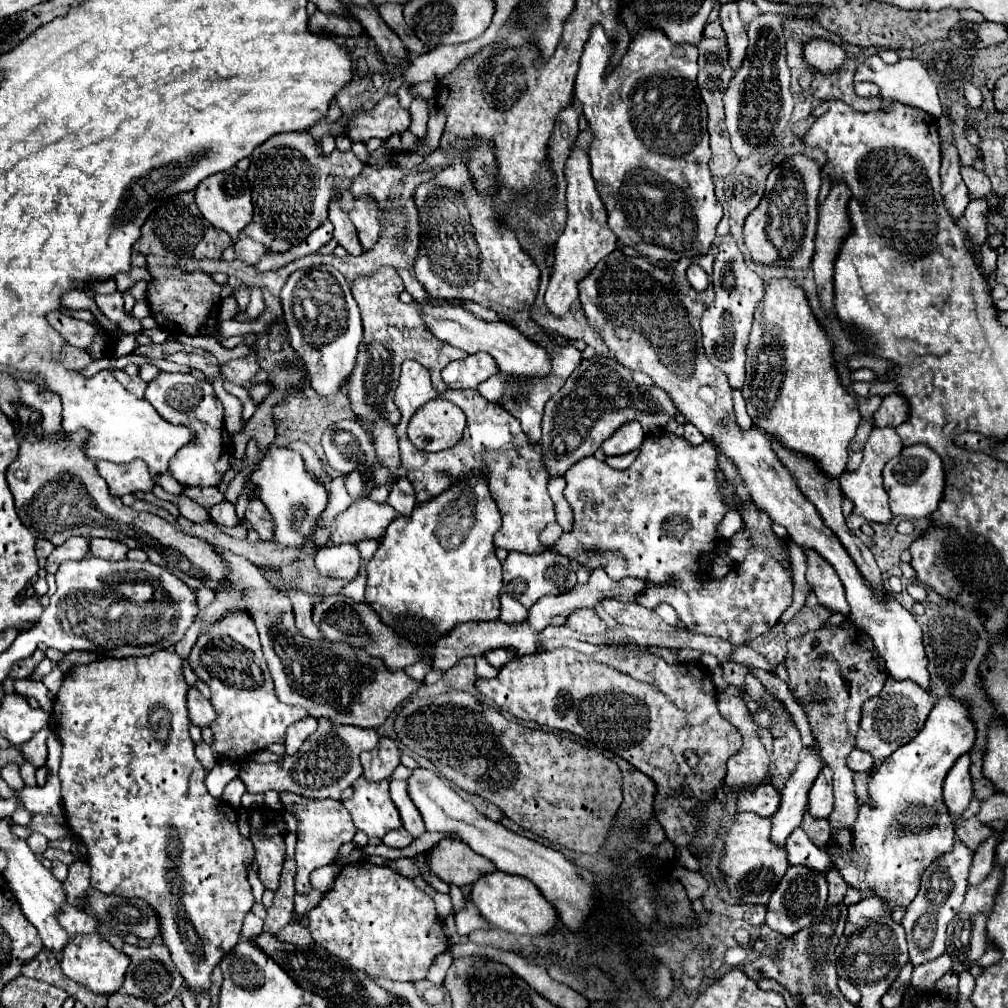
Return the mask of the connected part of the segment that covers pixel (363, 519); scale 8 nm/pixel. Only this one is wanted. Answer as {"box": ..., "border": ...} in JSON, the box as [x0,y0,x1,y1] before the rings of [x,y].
{"box":[332,499,398,543],"border":[[[372,499],[354,501],[344,513],[336,515],[332,531],[332,543],[358,543],[362,539],[382,539],[390,521],[398,513],[388,503],[376,503]]]}

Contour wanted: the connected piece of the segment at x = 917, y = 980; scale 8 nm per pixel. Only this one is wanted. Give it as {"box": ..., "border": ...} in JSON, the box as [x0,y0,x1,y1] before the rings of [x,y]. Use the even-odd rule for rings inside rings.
{"box":[912,952,952,991],"border":[[[946,952],[935,960],[914,967],[912,986],[923,991],[932,991],[935,983],[951,969],[951,966],[952,959]]]}

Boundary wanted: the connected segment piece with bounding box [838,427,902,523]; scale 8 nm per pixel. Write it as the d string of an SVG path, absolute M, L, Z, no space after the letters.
M874 427L862 450L863 458L860 467L856 471L846 471L838 477L844 497L850 499L854 505L852 507L854 515L860 515L860 517L864 517L868 521L876 521L876 523L886 523L892 519L892 513L888 507L888 495L882 485L882 469L884 469L886 461L890 461L894 455L900 453L900 449L902 449L902 441L892 427L884 427L884 429Z

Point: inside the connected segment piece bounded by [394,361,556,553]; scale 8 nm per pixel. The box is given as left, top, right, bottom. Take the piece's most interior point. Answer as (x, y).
(501, 453)

